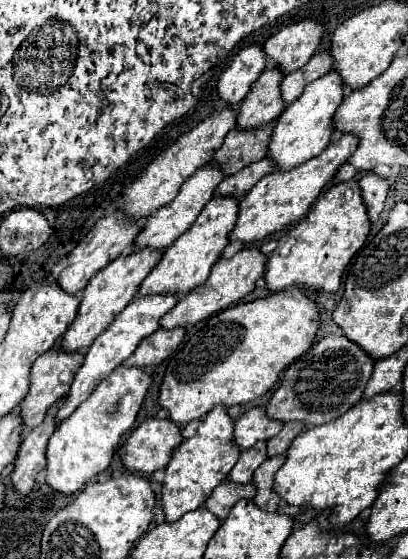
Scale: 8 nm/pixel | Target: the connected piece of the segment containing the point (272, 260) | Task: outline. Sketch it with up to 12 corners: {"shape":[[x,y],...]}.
{"shape":[[358,183],[330,187],[281,237],[268,291],[338,291],[370,221]]}

